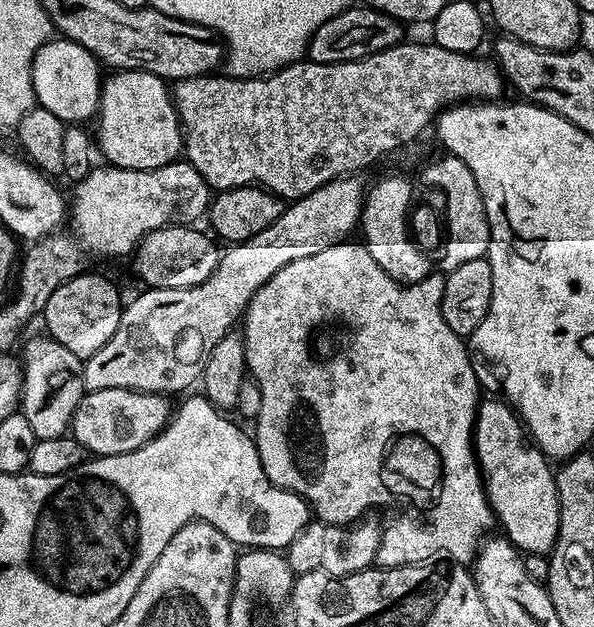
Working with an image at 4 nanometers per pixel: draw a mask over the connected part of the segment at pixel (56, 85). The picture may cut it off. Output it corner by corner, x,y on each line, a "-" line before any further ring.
55,37
43,43
31,62
31,84
36,104
49,109
53,117
67,125
83,125
88,122
86,119
96,118
104,78
105,71
99,60
72,39

